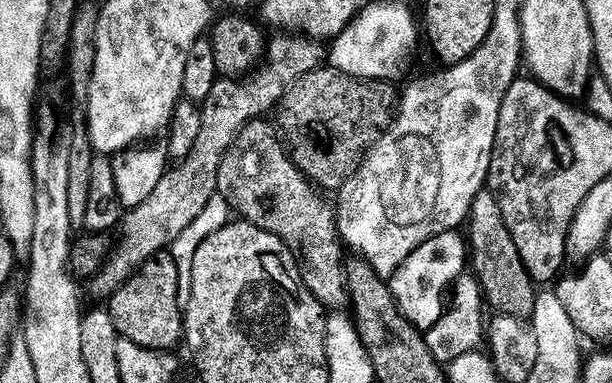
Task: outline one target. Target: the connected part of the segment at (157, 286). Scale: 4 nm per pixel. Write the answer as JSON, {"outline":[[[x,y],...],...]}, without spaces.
{"outline":[[[160,251],[147,259],[112,294],[110,310],[117,335],[148,350],[171,352],[171,347],[179,344],[184,334],[182,304],[178,301],[178,265],[174,265],[172,254]]]}

